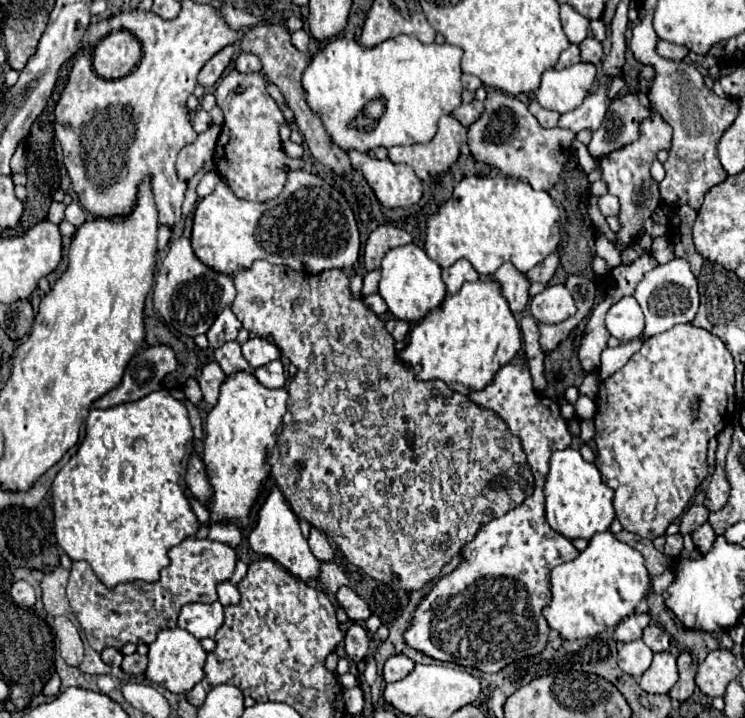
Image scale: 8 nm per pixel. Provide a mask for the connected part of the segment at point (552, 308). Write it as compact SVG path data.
M556 283L546 287L542 293L532 297L530 313L538 323L560 323L576 313L574 299L566 285Z

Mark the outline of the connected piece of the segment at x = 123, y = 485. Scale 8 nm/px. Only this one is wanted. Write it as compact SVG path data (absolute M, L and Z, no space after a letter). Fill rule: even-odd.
M154 391L120 407L90 409L86 417L86 439L52 483L54 533L62 551L72 561L88 561L108 589L132 581L158 581L160 569L170 563L170 547L194 537L200 527L186 497L186 467L192 447L194 433L188 411L168 391Z

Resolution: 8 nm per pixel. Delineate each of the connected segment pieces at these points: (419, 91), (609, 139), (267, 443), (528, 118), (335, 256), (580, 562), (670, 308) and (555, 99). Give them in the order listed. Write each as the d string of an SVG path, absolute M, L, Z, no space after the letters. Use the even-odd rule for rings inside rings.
M398 35L396 39L386 39L374 47L362 47L358 41L346 37L332 37L320 45L304 69L302 89L306 91L310 109L322 119L328 137L344 151L356 149L360 153L368 153L380 145L388 149L394 145L428 143L438 131L438 119L452 113L460 105L460 59L462 49L456 45L422 43L410 35ZM378 99L384 103L384 111L378 119L372 119L366 115L366 107Z
M624 93L612 99L606 119L598 131L592 133L588 151L600 159L640 137L640 123L652 115L646 93Z
M248 371L228 375L222 383L220 399L206 417L204 439L204 465L214 487L214 499L208 507L210 523L234 519L238 527L248 525L248 515L260 495L260 485L270 475L266 461L276 445L286 401L286 389L268 389Z
M490 91L484 105L484 115L468 129L468 145L474 159L490 163L514 179L526 179L534 189L550 191L560 179L564 163L570 157L568 153L572 153L572 133L560 127L542 129L520 99L502 91Z
M298 169L288 173L282 193L264 203L236 197L220 177L216 189L196 207L192 247L204 265L230 277L258 259L316 273L352 267L360 255L360 233L344 195L318 175Z
M610 531L596 533L574 561L550 571L552 601L544 607L544 617L548 627L558 631L564 641L596 637L632 615L638 601L646 595L648 585L650 575L644 567L644 557L634 547L618 541Z
M672 259L666 265L658 265L638 283L633 294L646 315L644 339L664 333L678 323L692 323L698 313L698 283L686 259Z
M576 63L566 69L548 69L542 73L542 85L536 91L536 101L550 111L568 113L584 101L596 79L596 67Z

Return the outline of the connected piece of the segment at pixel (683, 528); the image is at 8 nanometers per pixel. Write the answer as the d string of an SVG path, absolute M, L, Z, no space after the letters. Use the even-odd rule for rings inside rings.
M692 505L686 509L686 513L680 519L680 533L690 535L694 529L698 529L702 523L708 521L708 509L704 505Z

